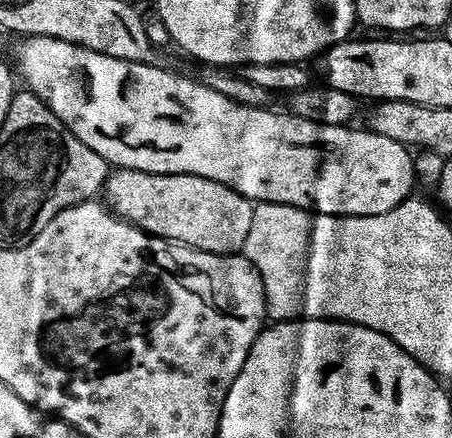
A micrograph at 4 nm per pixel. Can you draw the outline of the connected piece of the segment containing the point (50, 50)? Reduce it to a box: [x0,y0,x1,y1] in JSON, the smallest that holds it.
[20,37,414,217]

